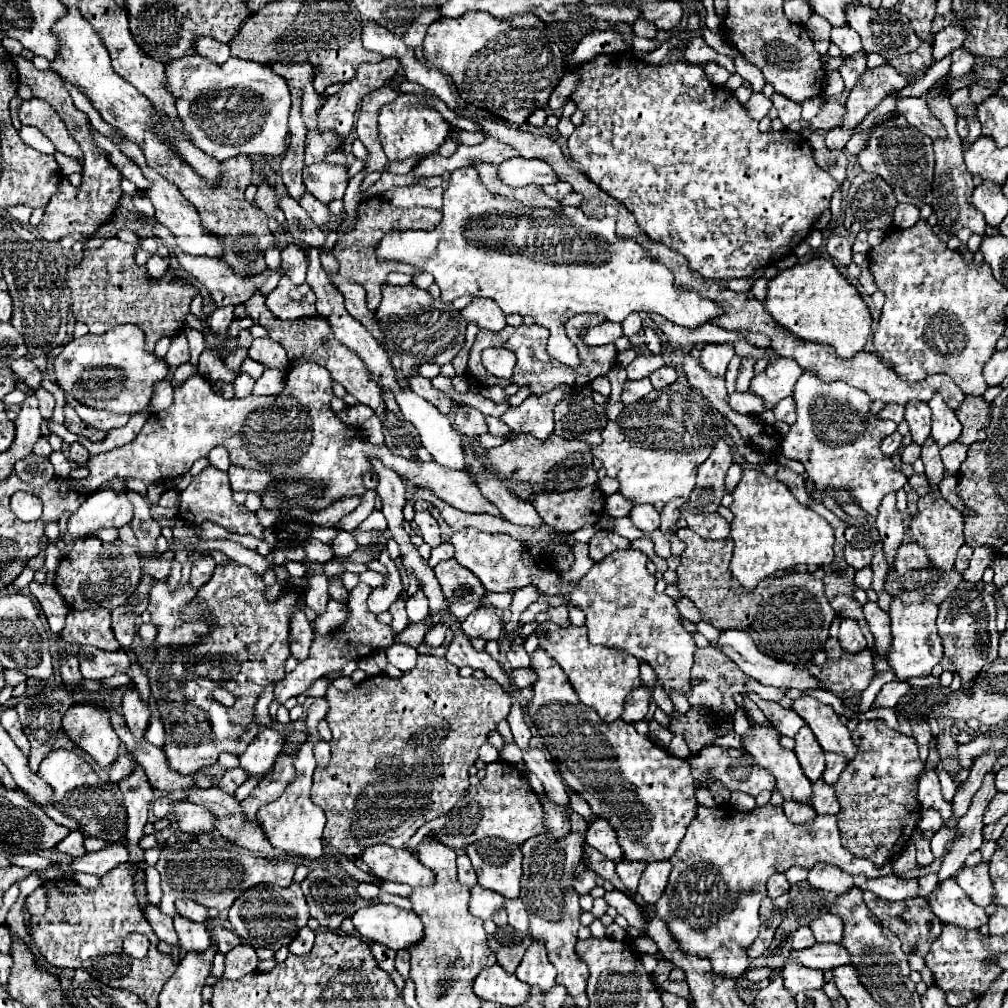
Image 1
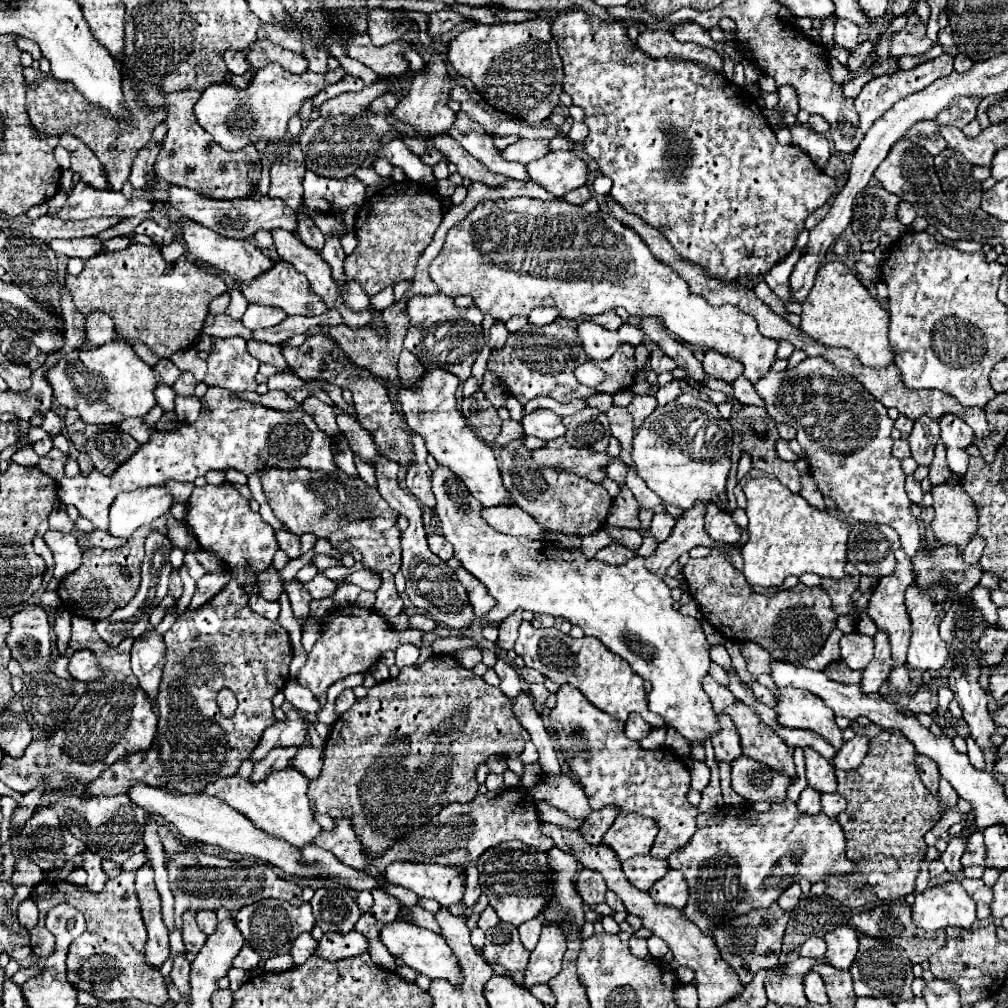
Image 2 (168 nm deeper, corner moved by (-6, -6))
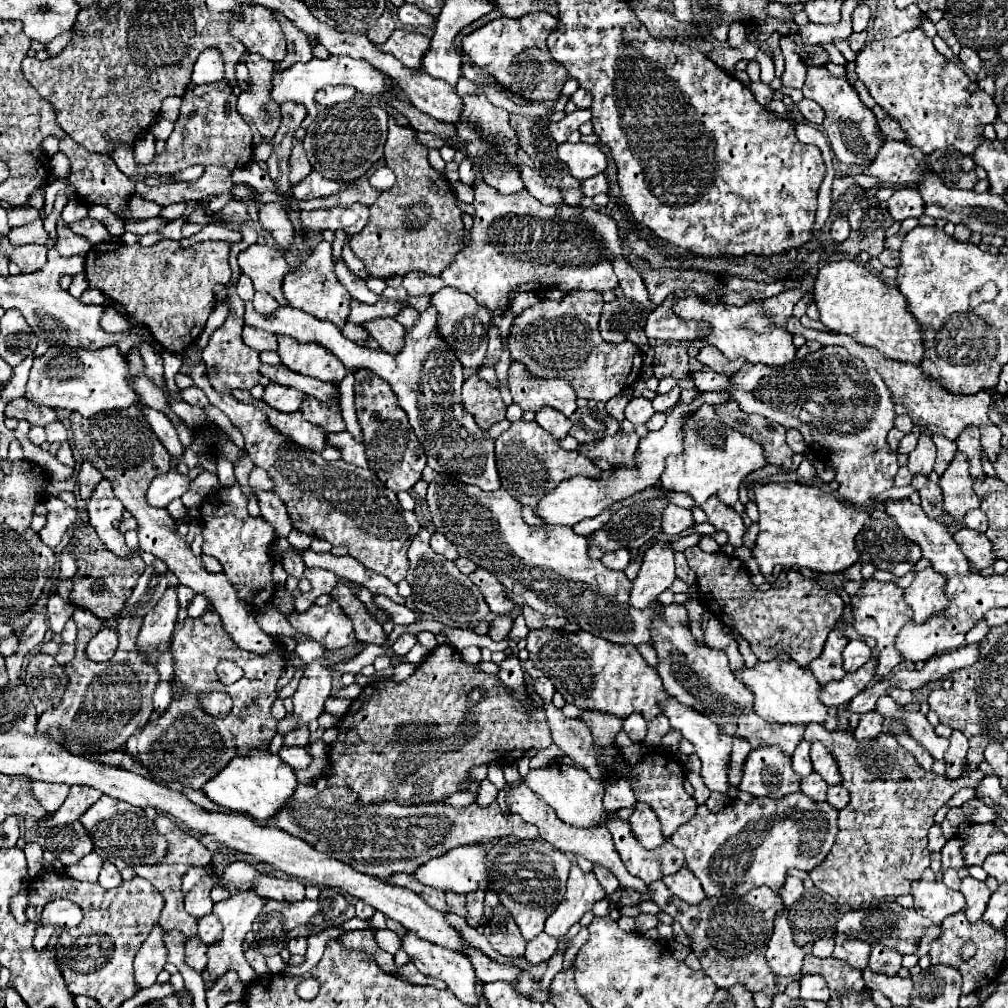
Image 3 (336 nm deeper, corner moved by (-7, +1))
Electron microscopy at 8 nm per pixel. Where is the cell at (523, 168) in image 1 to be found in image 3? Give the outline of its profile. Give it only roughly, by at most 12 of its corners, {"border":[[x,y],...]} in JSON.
{"border":[[561,143],[559,161],[571,177],[603,173],[607,157],[597,145]]}

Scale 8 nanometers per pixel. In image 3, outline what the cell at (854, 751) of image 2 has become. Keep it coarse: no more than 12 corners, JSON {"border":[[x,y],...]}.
{"border":[[877,711],[861,715],[853,737],[875,739],[883,731],[883,717]]}

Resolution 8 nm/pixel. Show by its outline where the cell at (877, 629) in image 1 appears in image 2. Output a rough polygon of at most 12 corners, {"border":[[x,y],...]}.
{"border":[[878,632],[874,660],[862,670],[862,692],[878,692],[892,672],[888,634]]}

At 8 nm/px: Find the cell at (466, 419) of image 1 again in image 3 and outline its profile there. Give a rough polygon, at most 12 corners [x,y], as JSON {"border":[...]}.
{"border":[[465,379],[461,403],[481,429],[505,419],[499,389]]}

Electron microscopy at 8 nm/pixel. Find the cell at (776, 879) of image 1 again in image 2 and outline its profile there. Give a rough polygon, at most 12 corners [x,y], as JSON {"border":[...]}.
{"border":[[792,884],[778,898],[780,908],[792,910],[800,900],[800,884]]}

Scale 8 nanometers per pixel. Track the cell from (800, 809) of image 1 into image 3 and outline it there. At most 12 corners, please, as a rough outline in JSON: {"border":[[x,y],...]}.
{"border":[[811,773],[801,791],[813,801],[825,801],[827,783]]}

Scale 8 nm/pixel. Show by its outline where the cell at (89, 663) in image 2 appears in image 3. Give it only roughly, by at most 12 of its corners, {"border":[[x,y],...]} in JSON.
{"border":[[61,645],[57,659],[61,665],[75,659],[75,645]]}

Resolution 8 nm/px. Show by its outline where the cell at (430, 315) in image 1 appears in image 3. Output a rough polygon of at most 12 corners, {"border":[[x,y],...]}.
{"border":[[453,287],[433,293],[437,333],[465,369],[487,351],[489,309]]}

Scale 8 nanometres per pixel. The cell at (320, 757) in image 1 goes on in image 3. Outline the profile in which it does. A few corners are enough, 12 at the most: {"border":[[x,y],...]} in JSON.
{"border":[[287,747],[279,757],[293,769],[307,769],[311,755],[307,747]]}

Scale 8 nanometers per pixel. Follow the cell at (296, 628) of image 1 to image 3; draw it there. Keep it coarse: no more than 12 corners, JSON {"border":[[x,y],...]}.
{"border":[[287,551],[281,563],[297,579],[303,577],[305,563],[301,555]]}

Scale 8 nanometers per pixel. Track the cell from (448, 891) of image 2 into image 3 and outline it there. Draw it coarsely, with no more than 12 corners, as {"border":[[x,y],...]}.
{"border":[[479,845],[451,849],[413,871],[427,887],[455,893],[485,889]]}

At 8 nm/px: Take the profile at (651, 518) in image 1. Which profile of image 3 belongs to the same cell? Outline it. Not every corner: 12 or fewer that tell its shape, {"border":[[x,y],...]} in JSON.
{"border":[[663,509],[661,533],[675,537],[693,525],[689,509]]}

